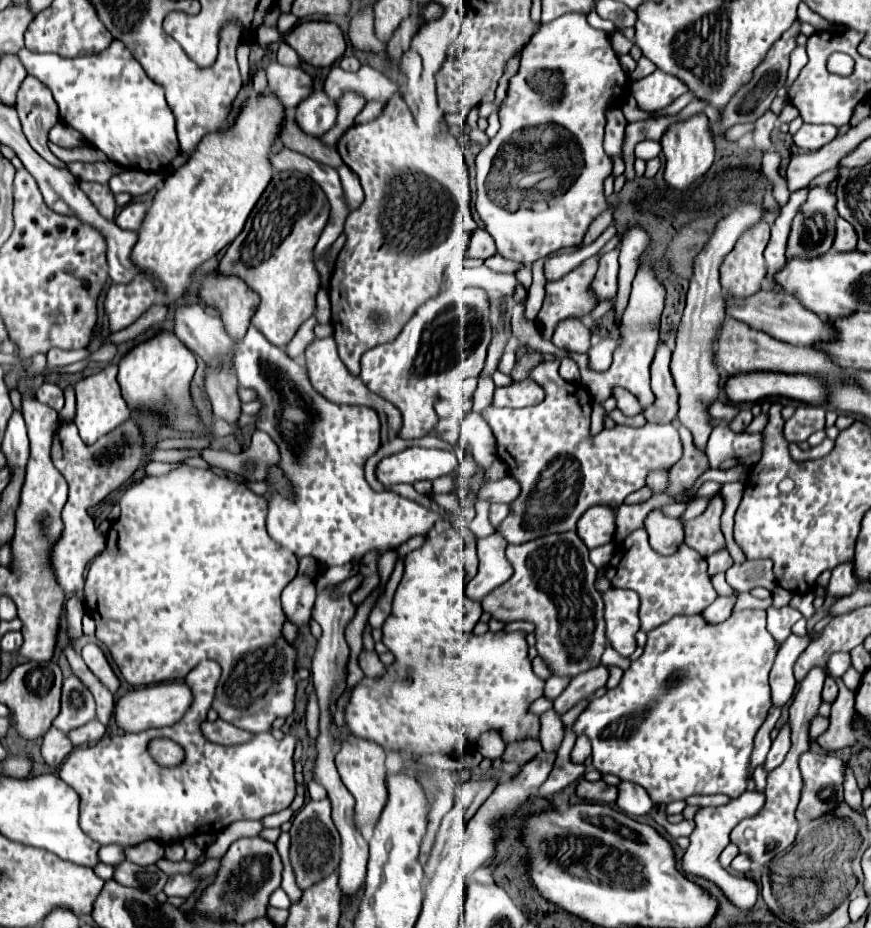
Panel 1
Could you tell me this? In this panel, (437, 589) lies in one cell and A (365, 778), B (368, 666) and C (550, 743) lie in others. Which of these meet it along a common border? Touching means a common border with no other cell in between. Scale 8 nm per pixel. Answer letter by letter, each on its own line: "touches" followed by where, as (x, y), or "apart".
A: touches (373, 741)
B: touches (376, 676)
C: touches (540, 727)

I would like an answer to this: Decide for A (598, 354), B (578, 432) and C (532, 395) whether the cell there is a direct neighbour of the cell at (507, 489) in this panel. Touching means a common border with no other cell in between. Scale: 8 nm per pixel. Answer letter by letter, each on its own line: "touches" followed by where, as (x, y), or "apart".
A: apart
B: touches (519, 492)
C: apart

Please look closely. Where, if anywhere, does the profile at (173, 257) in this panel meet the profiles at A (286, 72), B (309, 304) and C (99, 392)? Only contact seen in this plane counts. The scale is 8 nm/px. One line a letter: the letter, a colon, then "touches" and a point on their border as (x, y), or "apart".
A: touches (279, 99)
B: touches (232, 241)
C: apart

